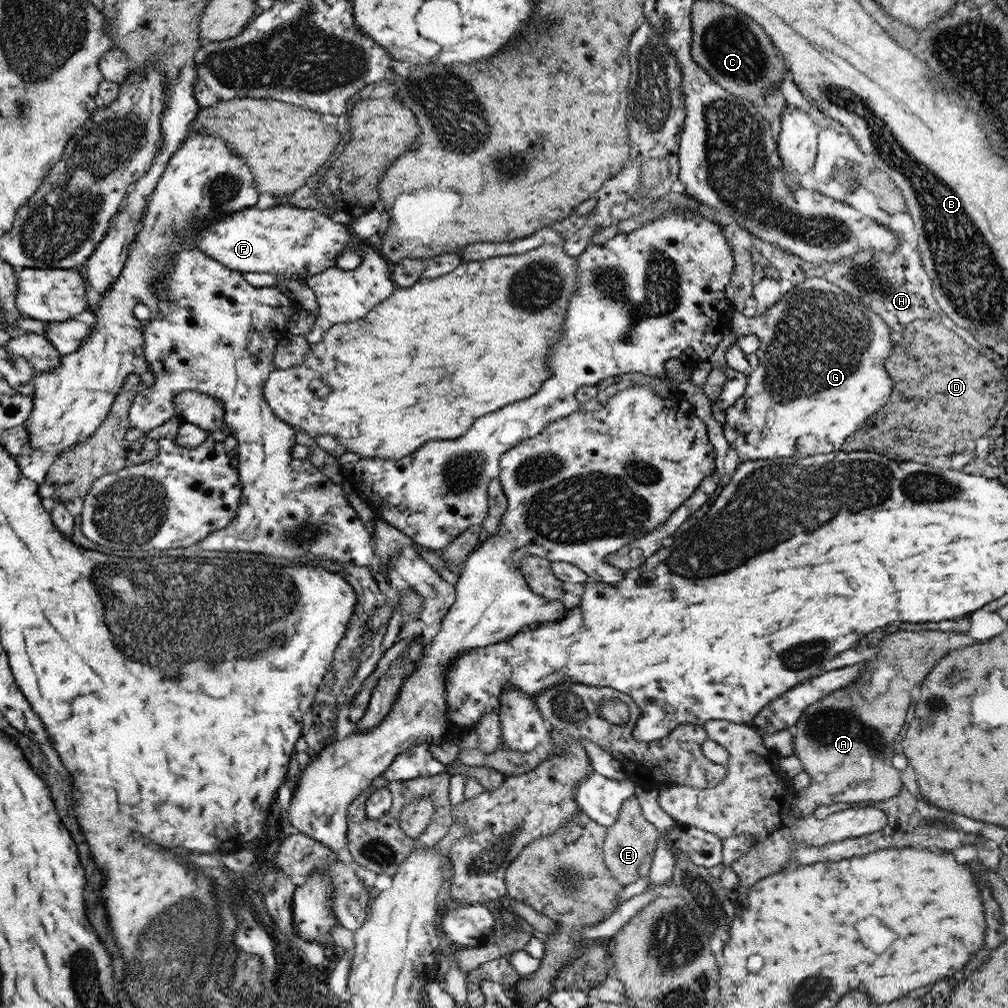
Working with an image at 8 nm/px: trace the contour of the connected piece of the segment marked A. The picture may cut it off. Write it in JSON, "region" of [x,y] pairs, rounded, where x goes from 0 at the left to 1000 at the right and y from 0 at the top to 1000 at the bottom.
{"region":[[[891,625],[889,628],[883,628],[878,632],[877,636],[874,632],[871,632],[864,641],[870,639],[872,643],[864,645],[863,656],[859,656],[860,663],[858,668],[854,669],[845,679],[842,679],[839,683],[828,685],[823,688],[820,688],[815,694],[809,696],[802,700],[798,705],[798,708],[792,713],[787,723],[786,742],[788,742],[788,749],[794,754],[796,758],[797,766],[800,766],[805,771],[805,777],[800,783],[796,783],[794,786],[788,786],[787,792],[785,792],[784,806],[791,811],[806,809],[808,804],[813,800],[823,800],[829,797],[848,797],[848,796],[877,796],[891,790],[893,786],[893,780],[895,780],[895,774],[893,774],[893,764],[889,764],[885,760],[885,752],[887,752],[887,734],[889,730],[893,728],[893,722],[897,718],[897,712],[899,712],[899,704],[903,700],[903,685],[909,683],[911,679],[914,679],[916,675],[921,671],[921,668],[925,665],[925,662],[937,651],[940,651],[943,645],[946,645],[950,641],[950,633],[946,631],[946,628],[940,626],[931,625],[916,625],[916,626],[903,626],[903,625]]]}

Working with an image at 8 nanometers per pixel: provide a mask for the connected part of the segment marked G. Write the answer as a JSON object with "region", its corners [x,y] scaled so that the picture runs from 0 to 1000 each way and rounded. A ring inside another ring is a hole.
{"region":[[[802,276],[798,286],[796,284],[786,286],[782,292],[774,295],[755,313],[750,313],[750,315],[740,315],[735,310],[728,310],[726,313],[726,327],[731,335],[740,333],[742,330],[749,331],[753,335],[754,341],[749,349],[749,352],[753,355],[753,362],[741,372],[738,392],[719,407],[720,419],[717,423],[719,436],[727,442],[727,447],[733,448],[733,458],[752,455],[775,455],[776,453],[803,453],[833,446],[837,437],[847,431],[849,427],[853,427],[859,421],[859,417],[879,401],[879,397],[881,397],[881,393],[885,389],[885,376],[877,363],[878,357],[885,351],[885,345],[887,345],[881,323],[855,298],[849,298],[847,294],[843,296],[837,288],[833,288],[825,280],[819,280],[817,276]]]}

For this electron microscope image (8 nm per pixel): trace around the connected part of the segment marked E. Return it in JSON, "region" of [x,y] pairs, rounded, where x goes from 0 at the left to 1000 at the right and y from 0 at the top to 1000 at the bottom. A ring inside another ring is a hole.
{"region":[[[628,788],[615,801],[611,815],[602,820],[598,852],[605,869],[613,872],[619,879],[631,875],[633,871],[644,870],[653,830],[654,823],[638,809],[635,796]]]}

